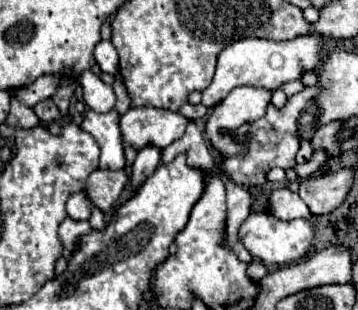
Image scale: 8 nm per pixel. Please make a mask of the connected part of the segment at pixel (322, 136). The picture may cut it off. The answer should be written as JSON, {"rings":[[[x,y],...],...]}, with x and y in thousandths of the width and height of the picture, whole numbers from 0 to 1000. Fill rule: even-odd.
{"rings":[[[922,394],[922,400],[911,400],[911,406],[894,406],[894,413],[883,419],[877,445],[872,445],[877,484],[883,484],[883,477],[911,477],[922,510],[927,510],[933,497],[944,497],[950,465],[939,458],[939,432],[944,432],[950,413],[955,413],[950,394]]]}

